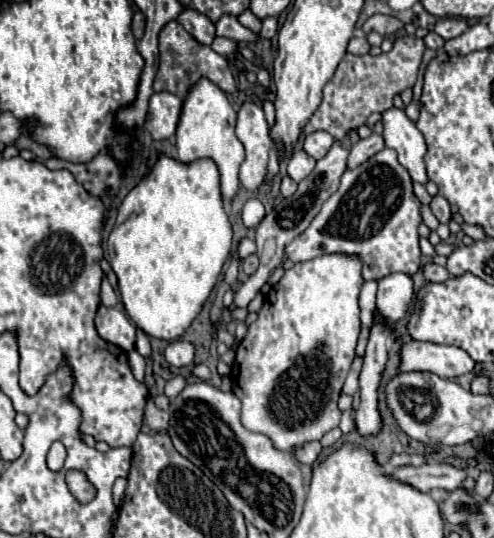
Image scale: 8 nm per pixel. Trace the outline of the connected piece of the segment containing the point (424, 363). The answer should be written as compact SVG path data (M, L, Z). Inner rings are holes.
M410 341L402 347L400 371L430 371L438 377L458 377L472 373L472 357L454 345Z

